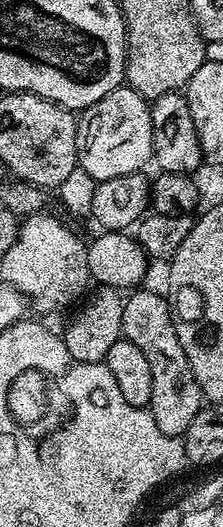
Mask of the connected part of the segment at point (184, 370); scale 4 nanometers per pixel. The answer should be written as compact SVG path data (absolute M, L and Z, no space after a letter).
M133 289L129 293L132 295L123 299L121 335L123 341L136 345L150 363L154 388L150 391L147 409L152 411L154 424L158 424L166 436L180 438L186 428L190 428L190 420L194 420L202 409L200 385L194 380L194 372L186 360L186 352L182 352L182 344L178 344L178 332L169 299L144 289Z

